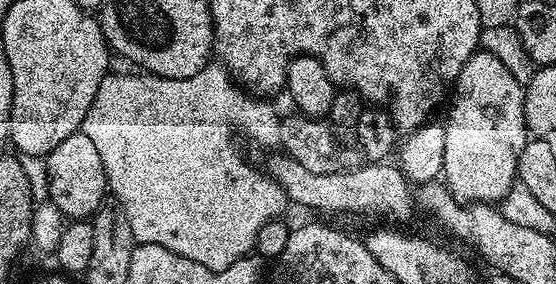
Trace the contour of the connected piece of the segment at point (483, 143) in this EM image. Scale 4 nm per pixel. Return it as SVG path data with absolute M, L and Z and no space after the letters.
M478 50L474 55L469 57L469 61L465 61L465 65L461 69L461 73L456 77L453 84L453 98L450 100L451 108L447 111L447 123L443 127L445 133L445 161L443 162L442 178L445 180L445 186L460 203L489 203L498 204L509 193L509 189L514 187L519 174L519 158L521 157L521 149L525 149L529 138L527 130L527 122L525 121L525 105L523 104L523 88L524 84L517 81L517 77L513 77L513 73L509 73L509 69L505 69L505 65L501 65L501 61L497 61L497 57L493 57L493 53L485 50Z

